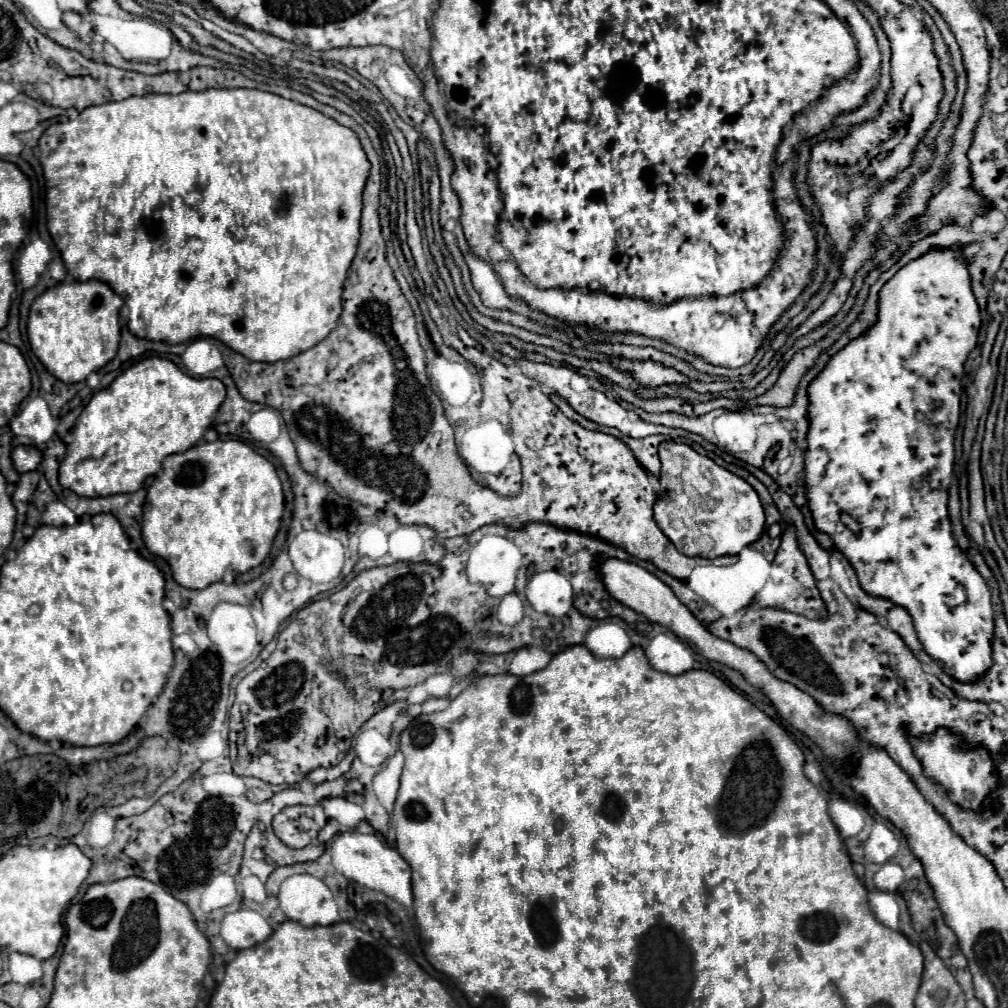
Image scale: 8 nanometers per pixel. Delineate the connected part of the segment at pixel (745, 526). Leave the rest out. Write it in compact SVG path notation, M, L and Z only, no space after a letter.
M666 441L660 445L658 455L662 473L654 519L680 553L702 559L738 555L762 537L766 525L764 507L758 493L742 477L682 443Z

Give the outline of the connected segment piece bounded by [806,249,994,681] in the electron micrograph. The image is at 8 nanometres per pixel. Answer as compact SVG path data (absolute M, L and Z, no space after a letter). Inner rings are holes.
M954 249L944 251L930 251L928 255L908 263L902 267L880 291L880 311L878 323L862 337L850 341L842 351L838 351L824 371L810 383L808 397L810 397L810 431L808 431L808 449L806 449L806 487L808 487L808 503L818 531L824 531L832 537L834 545L846 555L850 565L854 567L858 581L864 591L876 597L886 597L896 605L904 607L912 619L918 633L920 643L924 645L926 653L932 655L936 661L944 663L944 671L958 681L976 681L980 679L988 667L992 665L992 633L994 633L994 619L992 619L992 601L990 589L974 565L966 559L952 537L952 527L948 519L948 485L952 479L954 467L954 431L960 419L960 393L962 393L962 365L968 353L976 347L980 329L980 311L978 303L970 289L970 275L966 263L960 259L960 253ZM842 513L848 513L852 519L852 527L842 519Z

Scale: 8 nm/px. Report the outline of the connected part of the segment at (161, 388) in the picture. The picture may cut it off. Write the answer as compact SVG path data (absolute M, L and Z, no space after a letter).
M146 357L122 371L110 387L92 395L90 403L80 413L72 427L74 441L68 445L66 457L60 463L60 485L80 497L108 497L114 493L134 493L148 475L160 471L162 459L190 449L198 443L204 431L212 425L214 413L222 405L226 389L218 379L194 379L182 373L172 361L162 357Z

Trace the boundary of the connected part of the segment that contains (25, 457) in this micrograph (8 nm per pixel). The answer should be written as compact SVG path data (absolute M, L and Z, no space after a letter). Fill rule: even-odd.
M18 445L12 451L12 463L18 473L34 471L40 465L40 461L42 461L42 453L32 445Z

